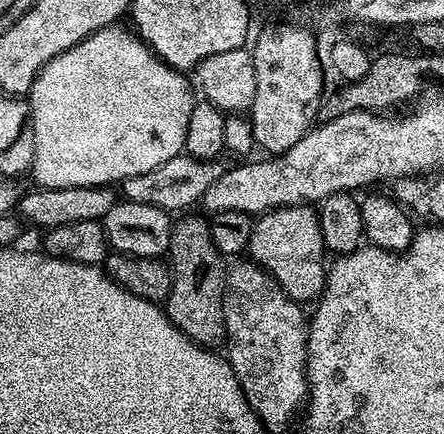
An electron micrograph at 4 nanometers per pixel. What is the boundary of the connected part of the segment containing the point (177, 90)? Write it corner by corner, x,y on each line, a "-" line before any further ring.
116,24
93,32
73,48
49,60
31,86
29,101
35,123
35,163
29,174
35,177
34,185
45,189
110,187
123,183
129,176
141,176
141,172
161,168
165,160
173,160
184,153
189,116
193,116
197,101
194,93
192,79
164,62
134,29
126,30
123,24

